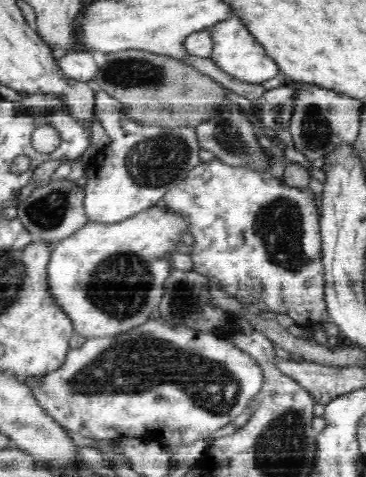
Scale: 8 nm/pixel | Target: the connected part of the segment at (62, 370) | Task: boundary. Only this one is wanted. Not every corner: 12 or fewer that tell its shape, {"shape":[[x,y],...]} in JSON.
{"shape":[[88,337],[32,389],[67,431],[190,445],[264,387],[223,337]]}

